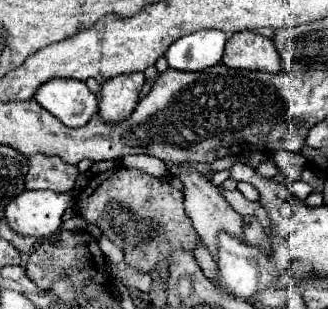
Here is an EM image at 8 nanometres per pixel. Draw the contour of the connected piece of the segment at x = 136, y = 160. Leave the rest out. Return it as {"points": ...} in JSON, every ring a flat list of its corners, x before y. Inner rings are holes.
{"points":[[133,154,133,156,119,158,117,164,119,166,125,166,125,168,137,168,137,170,141,170,145,174,151,174,155,178,161,178,161,180,167,180,169,178,165,162,159,160,159,158,147,156,147,154]]}

